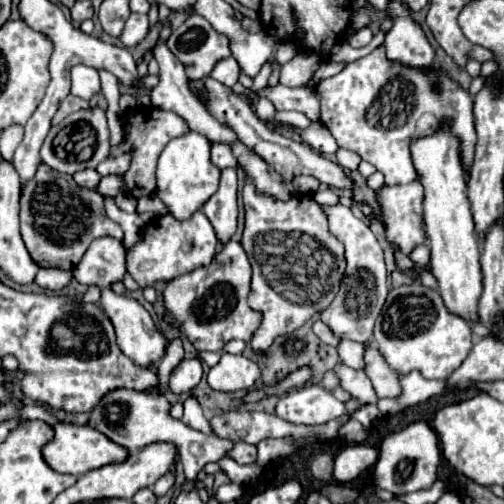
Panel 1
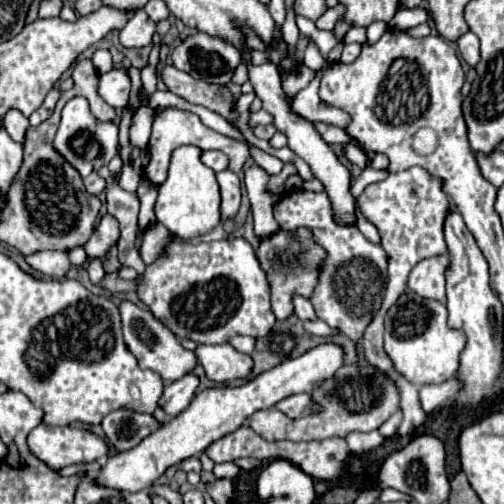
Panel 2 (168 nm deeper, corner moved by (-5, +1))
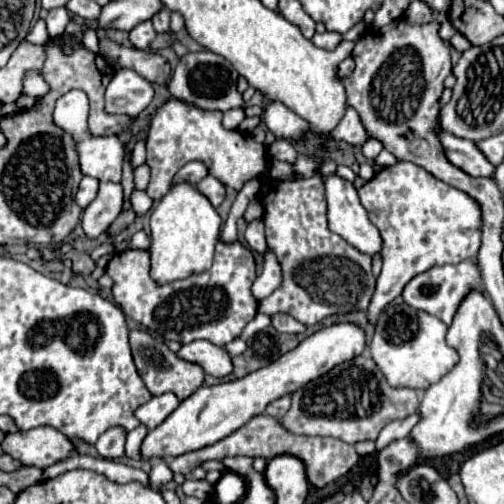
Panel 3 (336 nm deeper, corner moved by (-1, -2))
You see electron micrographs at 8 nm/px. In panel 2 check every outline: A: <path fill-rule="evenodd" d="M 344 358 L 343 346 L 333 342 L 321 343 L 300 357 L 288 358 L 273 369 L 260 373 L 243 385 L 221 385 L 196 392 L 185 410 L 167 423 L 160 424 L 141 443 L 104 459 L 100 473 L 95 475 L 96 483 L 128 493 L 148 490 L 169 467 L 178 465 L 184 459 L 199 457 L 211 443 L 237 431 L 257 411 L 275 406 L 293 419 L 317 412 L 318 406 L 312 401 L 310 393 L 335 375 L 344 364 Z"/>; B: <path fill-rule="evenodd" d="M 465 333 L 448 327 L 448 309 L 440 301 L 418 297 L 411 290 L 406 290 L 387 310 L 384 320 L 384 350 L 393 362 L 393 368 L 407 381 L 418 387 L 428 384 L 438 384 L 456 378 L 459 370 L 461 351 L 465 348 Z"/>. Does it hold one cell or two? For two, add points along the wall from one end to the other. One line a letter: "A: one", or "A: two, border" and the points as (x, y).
A: two, border (309, 394), (306, 392), (290, 394), (281, 398), (273, 405)
B: one

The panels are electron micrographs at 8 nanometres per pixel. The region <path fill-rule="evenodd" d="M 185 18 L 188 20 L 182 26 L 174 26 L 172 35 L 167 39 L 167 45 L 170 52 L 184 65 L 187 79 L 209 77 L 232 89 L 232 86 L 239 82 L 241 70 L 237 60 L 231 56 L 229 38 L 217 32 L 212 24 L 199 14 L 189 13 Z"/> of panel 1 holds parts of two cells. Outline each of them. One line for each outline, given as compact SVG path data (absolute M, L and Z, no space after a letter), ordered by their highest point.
M189 13L188 18L182 26L174 26L172 35L167 39L167 45L170 52L184 65L187 79L207 78L211 74L212 67L221 58L227 58L232 54L229 38L212 27L208 20L199 14Z
M233 56L227 58L221 58L220 61L216 62L212 67L209 78L216 79L218 82L228 86L232 89L232 86L239 82L239 75L241 74L240 65Z

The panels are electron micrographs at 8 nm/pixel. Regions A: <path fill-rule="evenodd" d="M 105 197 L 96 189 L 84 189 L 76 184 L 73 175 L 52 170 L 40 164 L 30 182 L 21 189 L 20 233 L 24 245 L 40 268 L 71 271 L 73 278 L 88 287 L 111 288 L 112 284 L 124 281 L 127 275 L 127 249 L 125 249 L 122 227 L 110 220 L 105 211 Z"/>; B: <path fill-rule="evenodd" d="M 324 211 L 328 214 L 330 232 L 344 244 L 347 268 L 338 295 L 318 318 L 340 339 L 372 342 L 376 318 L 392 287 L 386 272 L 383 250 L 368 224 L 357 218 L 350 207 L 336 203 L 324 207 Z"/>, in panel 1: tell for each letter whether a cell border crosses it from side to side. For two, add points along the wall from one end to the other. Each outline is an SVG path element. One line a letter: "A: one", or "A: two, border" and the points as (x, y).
A: two, border (122, 243), (115, 237), (98, 237), (87, 248), (78, 263), (70, 270)
B: one

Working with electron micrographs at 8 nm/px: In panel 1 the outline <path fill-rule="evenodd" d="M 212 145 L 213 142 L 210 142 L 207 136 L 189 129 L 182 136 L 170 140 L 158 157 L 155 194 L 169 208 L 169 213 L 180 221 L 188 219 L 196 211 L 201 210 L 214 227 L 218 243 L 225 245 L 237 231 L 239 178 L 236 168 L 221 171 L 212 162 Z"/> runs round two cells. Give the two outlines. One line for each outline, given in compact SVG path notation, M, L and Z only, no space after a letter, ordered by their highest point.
M189 130L170 140L157 161L155 194L169 208L169 213L180 221L186 220L206 203L220 187L221 169L212 162L213 142L207 136Z
M227 168L221 171L220 187L217 187L217 192L201 207L201 212L206 215L214 227L218 243L224 245L237 231L238 179L236 168Z

